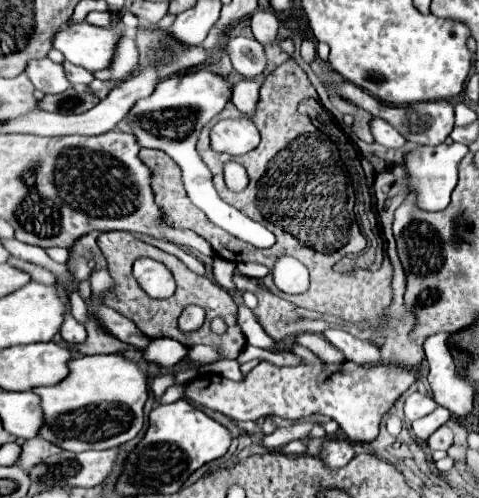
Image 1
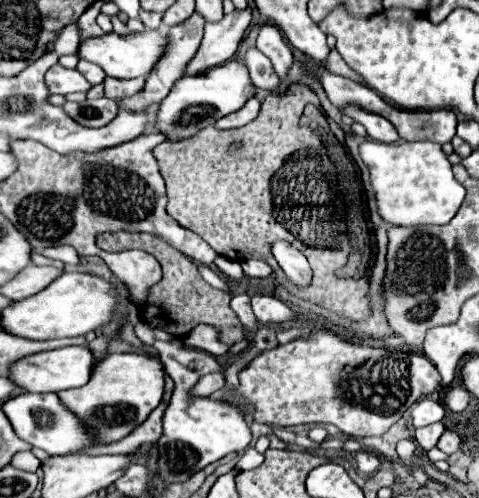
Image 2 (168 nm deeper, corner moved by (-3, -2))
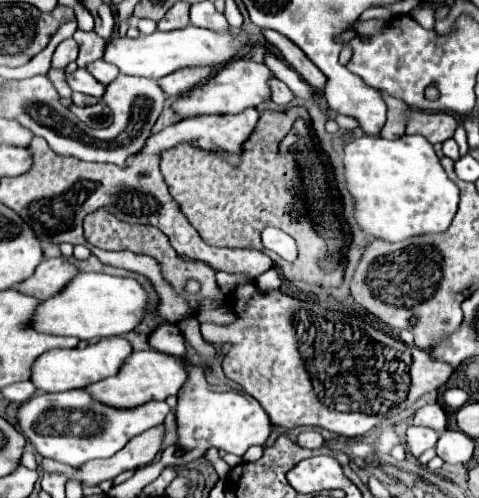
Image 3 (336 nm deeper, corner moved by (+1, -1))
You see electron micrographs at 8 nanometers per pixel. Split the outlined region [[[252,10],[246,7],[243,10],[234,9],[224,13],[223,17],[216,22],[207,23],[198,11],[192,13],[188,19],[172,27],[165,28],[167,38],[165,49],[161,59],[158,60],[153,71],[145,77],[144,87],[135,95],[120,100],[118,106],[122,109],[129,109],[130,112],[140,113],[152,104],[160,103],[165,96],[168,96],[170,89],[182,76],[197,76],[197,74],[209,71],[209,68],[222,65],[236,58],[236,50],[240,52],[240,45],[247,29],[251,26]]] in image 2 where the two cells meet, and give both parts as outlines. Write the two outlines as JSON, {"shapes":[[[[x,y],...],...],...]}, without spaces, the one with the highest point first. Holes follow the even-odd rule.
{"shapes":[[[[246,7],[224,13],[220,20],[205,24],[202,42],[187,65],[185,75],[197,76],[236,58],[236,50],[240,52],[241,41],[251,26],[252,18],[251,8]]],[[[195,11],[181,24],[165,28],[167,41],[161,59],[158,60],[153,71],[149,72],[148,77],[145,77],[145,84],[141,88],[141,91],[138,91],[135,95],[126,97],[125,100],[120,100],[118,106],[122,109],[129,109],[133,113],[140,113],[152,106],[152,104],[160,103],[165,96],[168,96],[170,89],[172,89],[179,78],[185,75],[187,65],[194,58],[194,55],[196,55],[196,51],[198,51],[198,47],[204,36],[205,24],[207,24],[206,19],[203,19],[202,15],[199,15],[199,12]]]]}

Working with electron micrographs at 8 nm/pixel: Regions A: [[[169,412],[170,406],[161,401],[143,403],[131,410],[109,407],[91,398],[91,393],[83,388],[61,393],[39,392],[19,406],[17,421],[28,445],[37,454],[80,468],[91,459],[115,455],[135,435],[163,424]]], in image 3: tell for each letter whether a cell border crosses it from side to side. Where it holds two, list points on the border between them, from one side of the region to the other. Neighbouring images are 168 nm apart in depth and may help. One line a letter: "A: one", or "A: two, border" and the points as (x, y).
A: one

